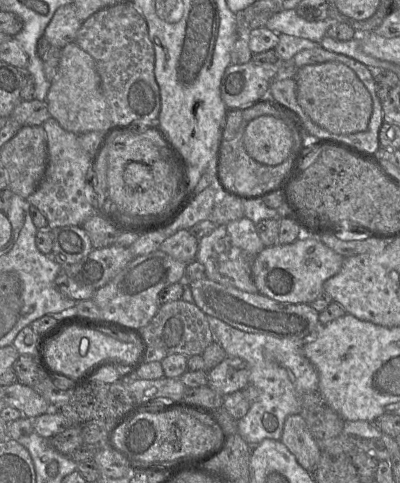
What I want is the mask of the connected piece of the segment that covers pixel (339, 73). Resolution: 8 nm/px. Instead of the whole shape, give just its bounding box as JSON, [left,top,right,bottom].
[294,61,373,135]

